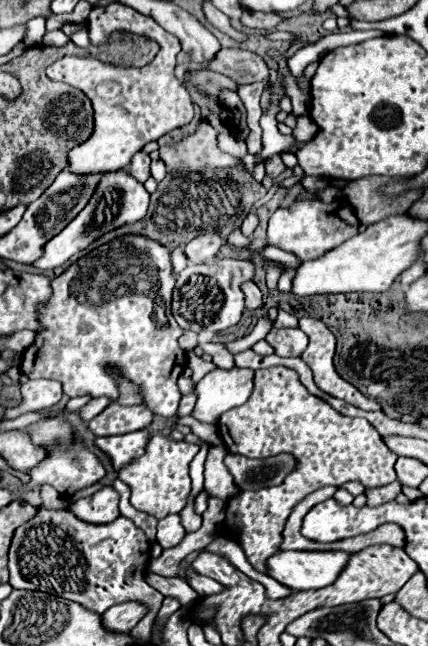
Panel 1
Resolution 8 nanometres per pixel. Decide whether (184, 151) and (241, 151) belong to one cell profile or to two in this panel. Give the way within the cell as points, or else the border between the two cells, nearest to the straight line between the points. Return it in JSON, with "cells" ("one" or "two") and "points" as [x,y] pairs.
{"cells":"two","points":[[207,118],[209,124],[219,132],[219,149],[239,160]]}

